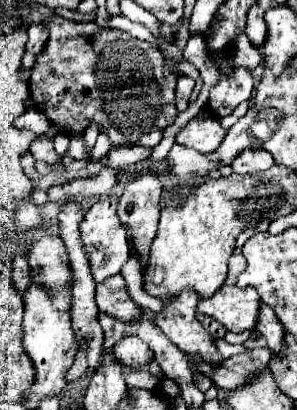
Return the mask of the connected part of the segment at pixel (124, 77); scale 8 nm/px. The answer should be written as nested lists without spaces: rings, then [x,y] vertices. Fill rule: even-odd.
[[[52,16],[44,22],[50,32],[50,38],[44,50],[36,56],[32,76],[28,80],[30,96],[34,108],[42,110],[50,122],[60,124],[58,128],[70,136],[82,134],[90,120],[98,124],[112,140],[112,146],[132,146],[142,134],[150,130],[164,130],[174,122],[178,110],[174,106],[174,88],[176,76],[166,70],[164,56],[152,50],[152,46],[128,36],[122,30],[104,30],[88,22],[72,22],[62,16]]]

